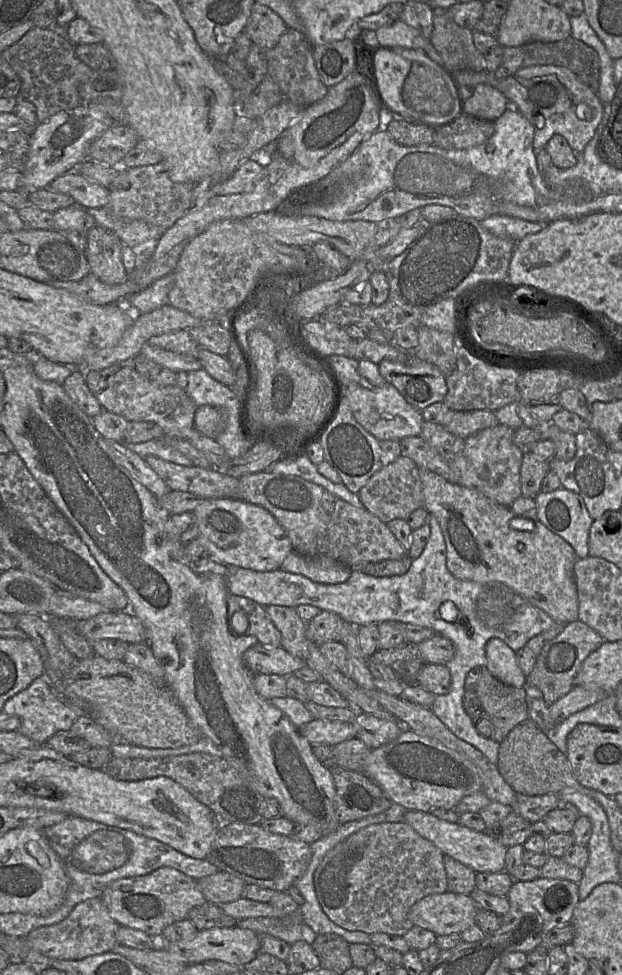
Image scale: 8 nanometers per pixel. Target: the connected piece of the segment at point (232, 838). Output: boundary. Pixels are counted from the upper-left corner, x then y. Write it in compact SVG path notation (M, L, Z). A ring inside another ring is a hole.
M221 824L206 859L219 871L227 872L246 884L273 891L287 891L306 871L312 858L311 846L289 836L273 834L260 825Z

